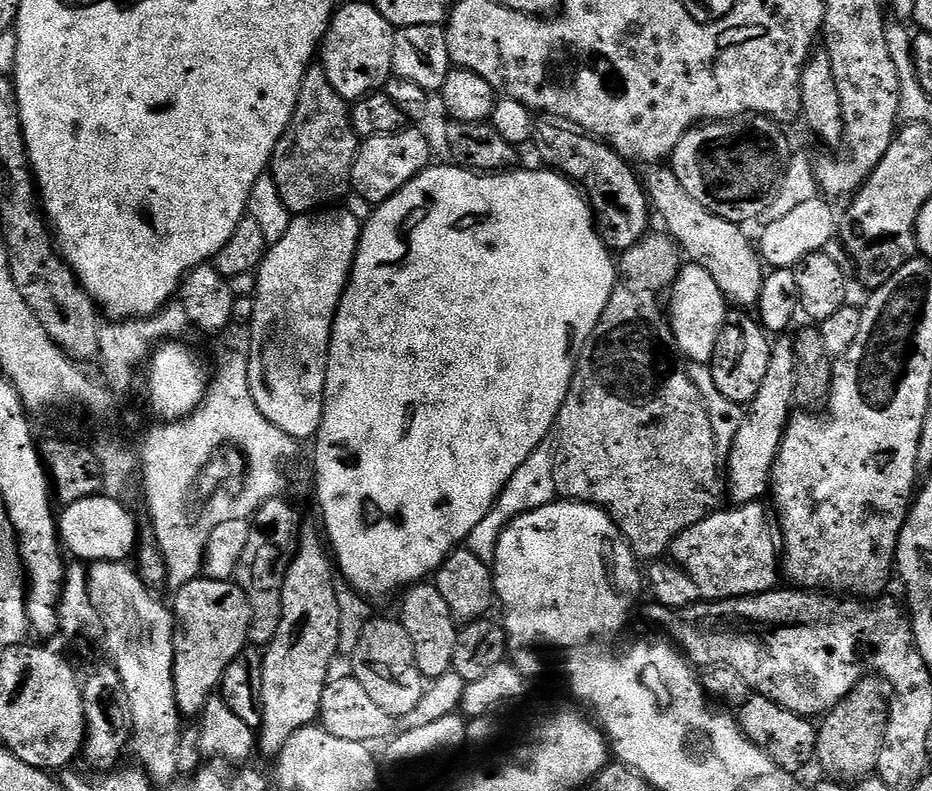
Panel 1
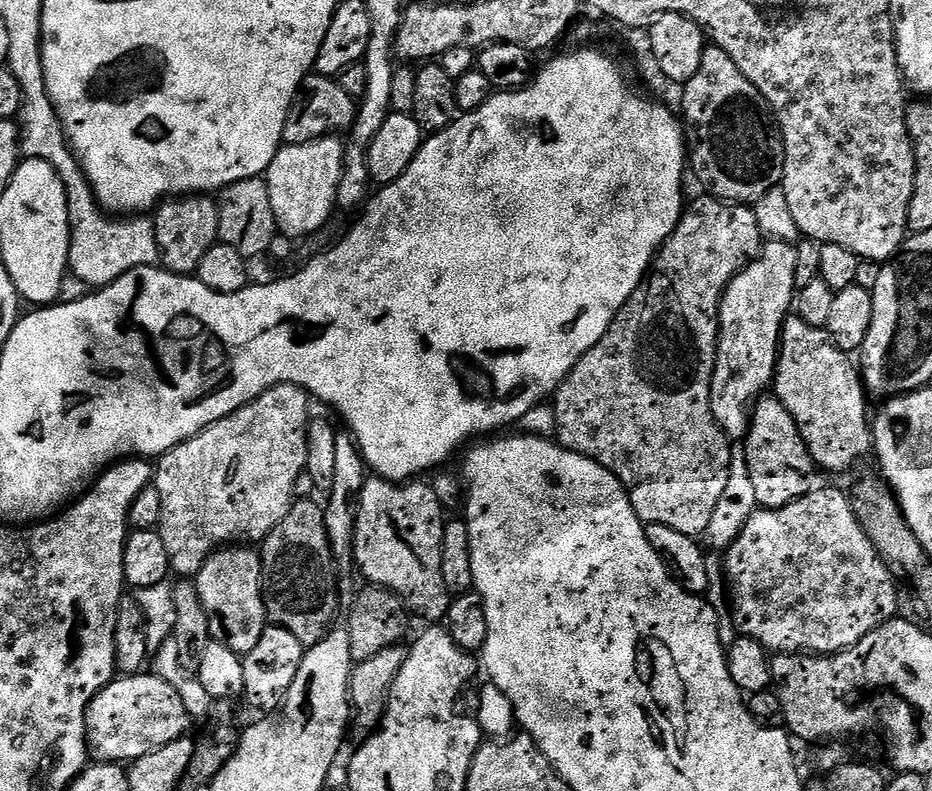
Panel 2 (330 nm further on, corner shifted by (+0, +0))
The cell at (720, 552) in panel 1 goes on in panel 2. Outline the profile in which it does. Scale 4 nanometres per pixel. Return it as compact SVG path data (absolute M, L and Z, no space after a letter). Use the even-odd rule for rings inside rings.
M817 487L810 494L790 502L785 508L760 508L746 522L742 534L738 534L736 541L730 545L723 553L722 572L726 577L726 592L732 595L732 613L730 619L735 631L741 636L749 636L758 641L764 648L772 654L831 654L833 652L844 652L850 646L862 642L866 634L870 634L879 626L885 624L887 620L893 619L896 612L896 588L898 581L892 576L887 564L882 562L882 558L874 550L870 538L866 538L866 530L858 522L858 518L852 509L851 499L844 496L836 488Z

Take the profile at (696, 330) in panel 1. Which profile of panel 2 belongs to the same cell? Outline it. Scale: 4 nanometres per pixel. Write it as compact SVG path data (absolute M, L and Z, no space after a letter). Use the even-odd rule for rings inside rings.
M768 240L755 257L734 279L728 283L720 299L720 333L716 347L716 365L710 386L710 406L718 426L733 441L743 441L752 420L752 405L769 391L776 374L776 360L780 356L780 332L784 319L794 308L797 286L794 278L796 250L781 240Z

